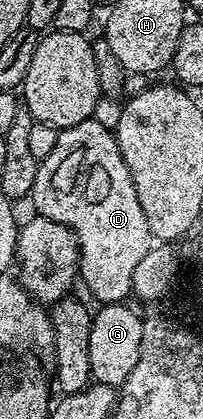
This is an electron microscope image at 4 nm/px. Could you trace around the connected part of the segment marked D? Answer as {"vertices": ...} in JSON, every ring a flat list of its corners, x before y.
{"vertices":[[93,117,60,131,50,157,39,160,30,202,36,206,35,214,58,221,58,225,66,225,76,234,76,243,80,246,79,282,84,282,97,304,103,305,125,302,129,298,127,295,133,294,134,271,142,257,152,250,154,240,150,225,146,225,146,213,142,213,142,205,138,202,138,193,134,193,130,169,126,169,126,161,122,161,122,149,118,149,116,136,98,120]]}

